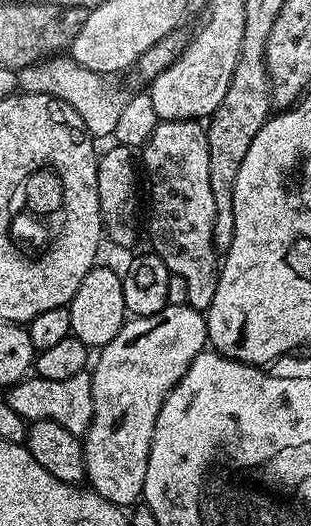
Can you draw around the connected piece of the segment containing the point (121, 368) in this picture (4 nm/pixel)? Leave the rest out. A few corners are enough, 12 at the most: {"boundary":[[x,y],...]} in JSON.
{"boundary":[[132,317],[91,366],[86,481],[143,498],[154,423],[208,318]]}

